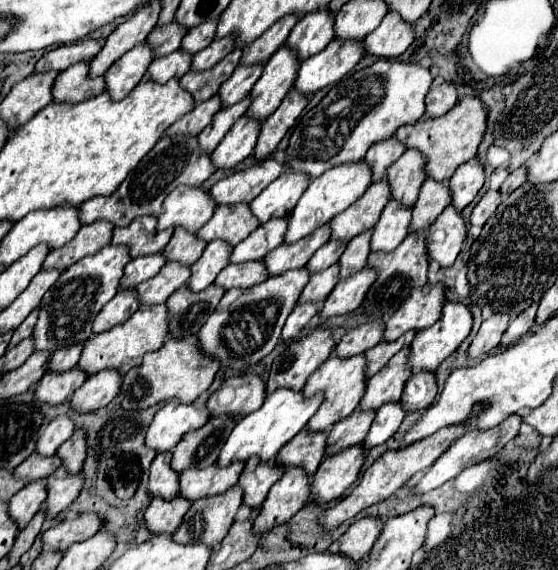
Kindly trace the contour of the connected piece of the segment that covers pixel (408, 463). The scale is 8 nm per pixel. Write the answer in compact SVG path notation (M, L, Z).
M461 422L459 426L441 428L441 430L437 430L435 434L431 434L431 436L427 436L427 438L423 438L423 440L417 440L417 442L405 446L405 448L385 450L385 452L367 468L367 472L363 474L363 478L361 478L361 482L355 486L355 490L353 490L351 494L347 494L345 498L341 498L333 508L329 508L329 510L323 514L323 518L321 518L323 528L327 528L327 530L337 528L339 524L343 524L345 520L353 518L355 514L359 514L361 510L369 508L371 504L377 504L377 502L389 498L399 486L403 486L405 482L409 482L409 478L411 478L413 474L427 470L427 468L429 468L455 440L459 440L467 430L469 430L467 422Z

